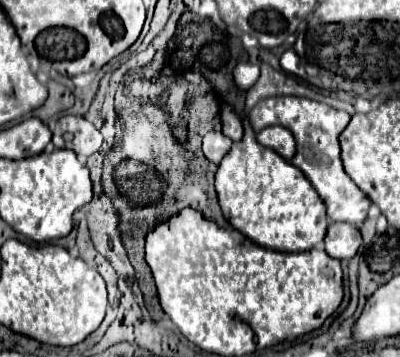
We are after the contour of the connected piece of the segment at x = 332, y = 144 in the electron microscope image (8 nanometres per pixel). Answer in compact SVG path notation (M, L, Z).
M269 97L259 101L249 113L253 131L261 131L267 125L281 125L293 133L297 143L297 153L291 159L291 163L303 171L303 175L311 181L311 185L319 193L321 201L327 207L329 221L331 223L341 221L359 227L367 219L371 199L351 181L351 177L345 173L341 165L339 135L343 131L341 127L347 127L349 119L351 117L345 111L337 111L325 103L305 97Z

